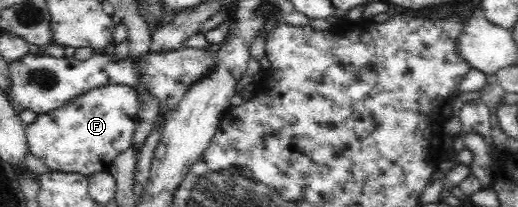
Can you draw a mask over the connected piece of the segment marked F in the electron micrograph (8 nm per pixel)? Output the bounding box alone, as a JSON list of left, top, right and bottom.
[24,83,140,175]

